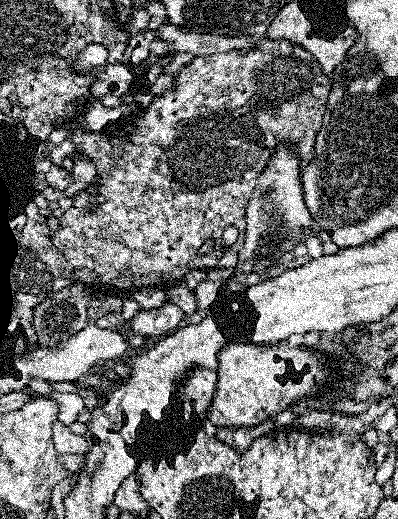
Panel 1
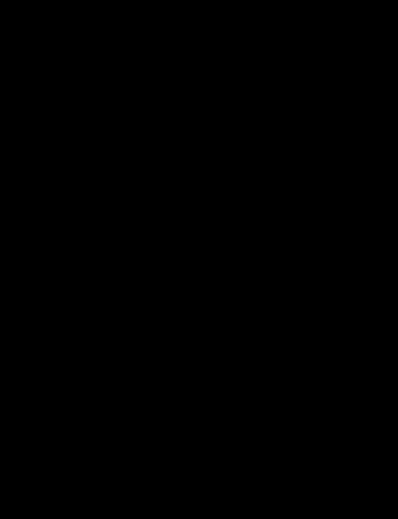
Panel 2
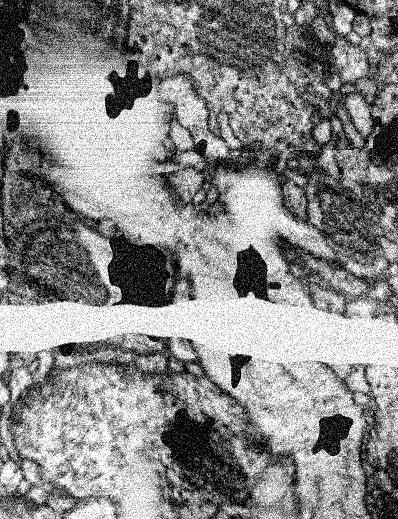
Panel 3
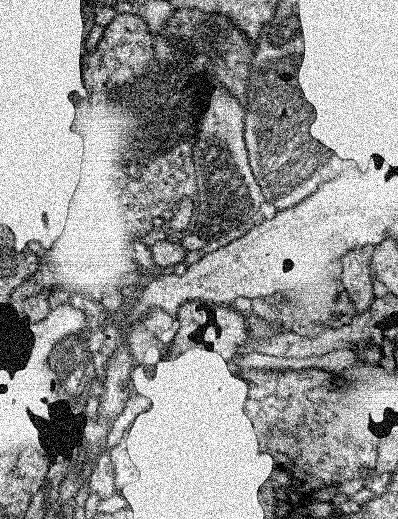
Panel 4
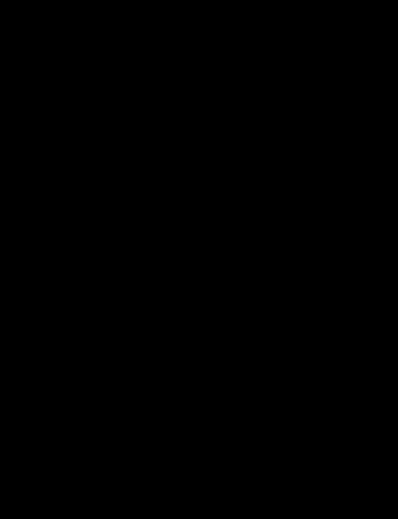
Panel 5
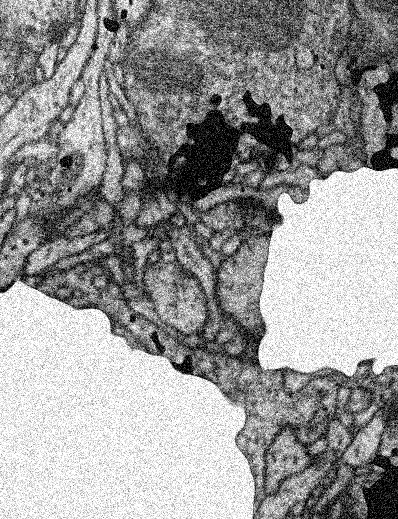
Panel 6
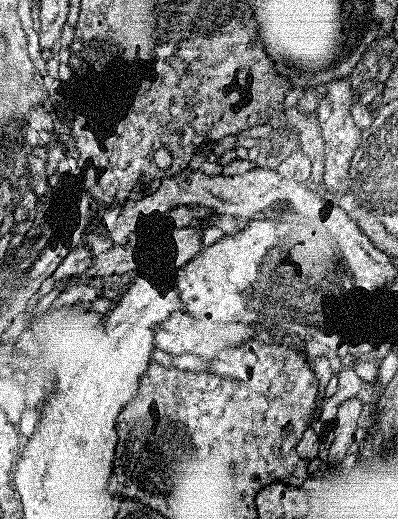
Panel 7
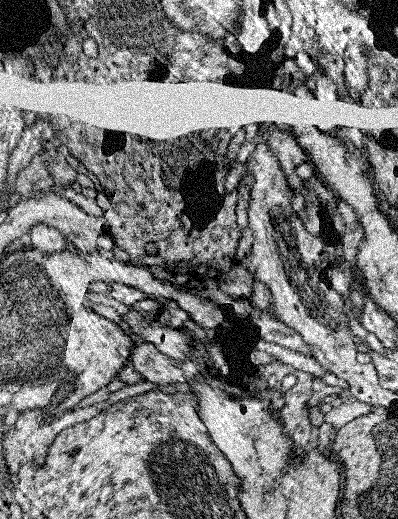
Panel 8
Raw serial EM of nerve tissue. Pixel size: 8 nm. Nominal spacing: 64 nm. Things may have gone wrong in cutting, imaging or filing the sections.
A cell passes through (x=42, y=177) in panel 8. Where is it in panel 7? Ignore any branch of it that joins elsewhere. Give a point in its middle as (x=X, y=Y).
(x=298, y=166)

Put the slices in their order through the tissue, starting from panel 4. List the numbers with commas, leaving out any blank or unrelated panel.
4, 1, 3, 7, 8, 6

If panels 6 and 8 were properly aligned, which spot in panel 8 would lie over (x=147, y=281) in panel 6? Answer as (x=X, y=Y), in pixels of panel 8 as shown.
(x=208, y=358)

